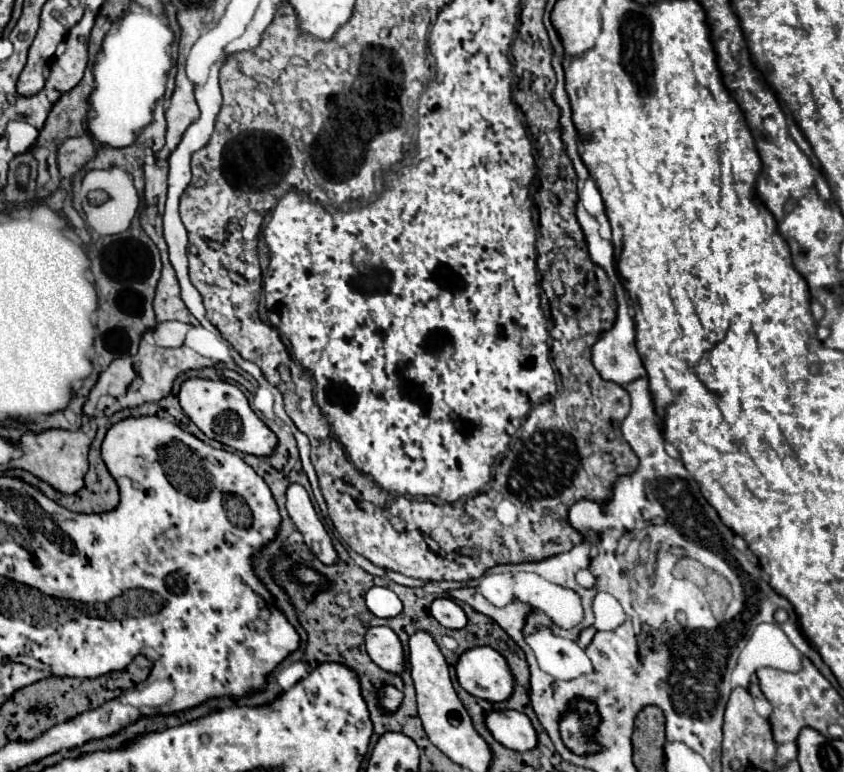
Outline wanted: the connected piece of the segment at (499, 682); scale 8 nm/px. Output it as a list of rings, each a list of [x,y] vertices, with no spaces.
[[[490,647],[464,651],[456,663],[456,677],[464,691],[488,701],[506,701],[514,687],[506,659]]]

